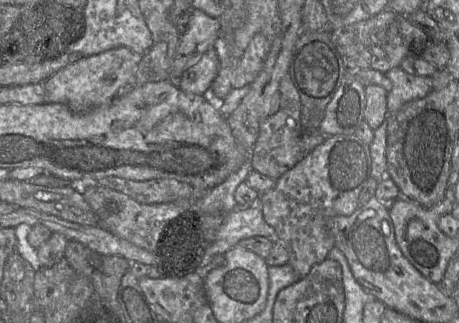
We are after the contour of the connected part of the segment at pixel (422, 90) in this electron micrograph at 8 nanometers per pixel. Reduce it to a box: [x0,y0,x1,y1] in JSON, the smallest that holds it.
[385,66,432,113]

